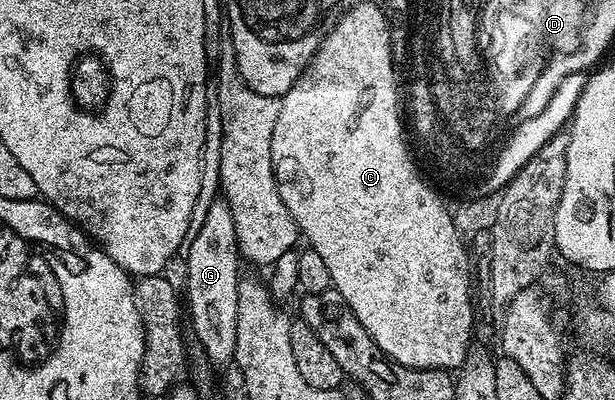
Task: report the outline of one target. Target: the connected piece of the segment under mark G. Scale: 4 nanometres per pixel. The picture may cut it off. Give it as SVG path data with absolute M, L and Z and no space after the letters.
M225 199L218 201L202 216L202 225L189 237L186 252L186 292L184 288L184 300L188 305L188 324L194 329L196 338L200 338L200 346L208 354L208 358L215 366L230 364L234 359L236 350L236 322L238 321L238 264L240 265L240 253L238 239L236 238L236 226L232 222L232 210L227 206Z

